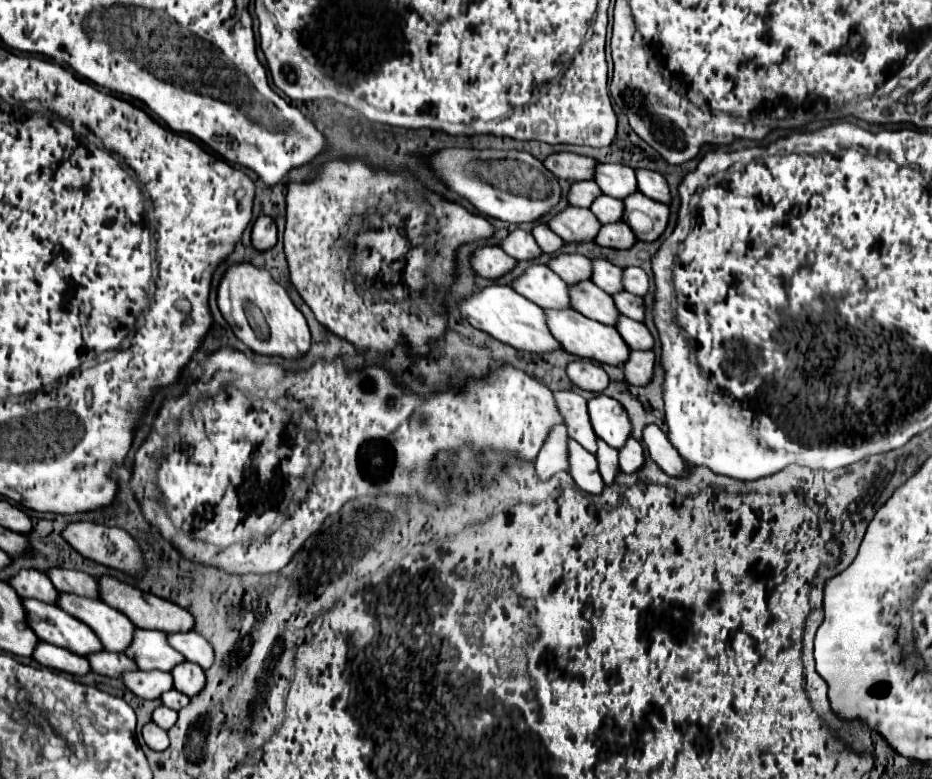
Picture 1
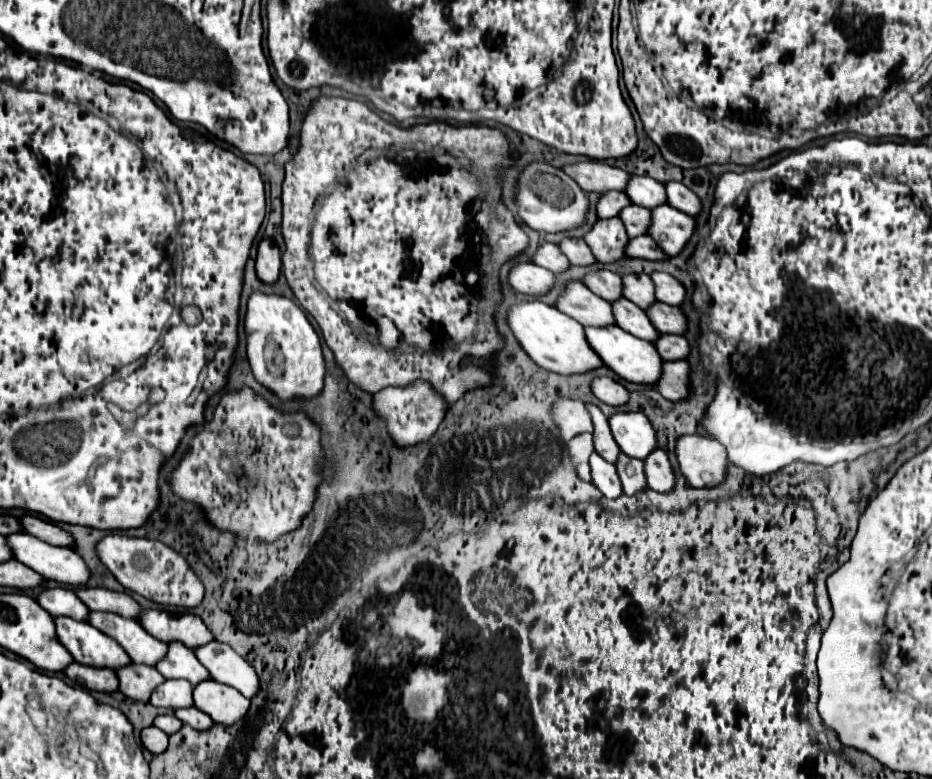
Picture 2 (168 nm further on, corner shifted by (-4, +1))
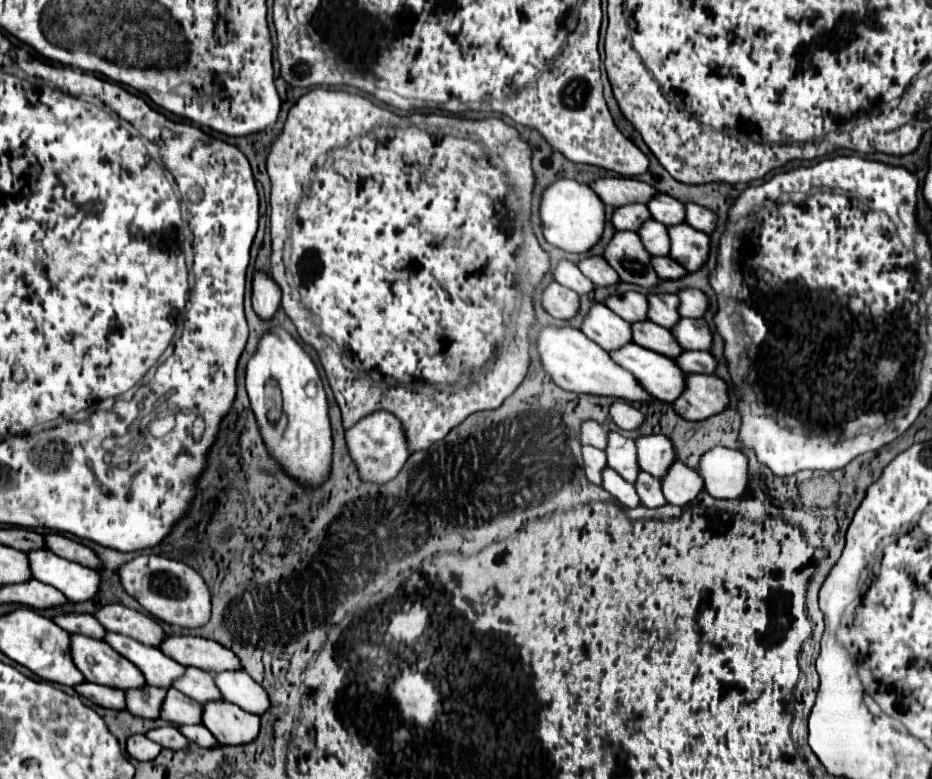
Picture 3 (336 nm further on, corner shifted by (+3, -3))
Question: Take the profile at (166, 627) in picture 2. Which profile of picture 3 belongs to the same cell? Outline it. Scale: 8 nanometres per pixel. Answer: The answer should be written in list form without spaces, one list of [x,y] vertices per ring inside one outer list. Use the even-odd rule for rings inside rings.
[[[167,636],[161,644],[161,652],[181,666],[193,666],[213,674],[225,670],[243,670],[233,652],[215,640],[205,640],[199,636]]]

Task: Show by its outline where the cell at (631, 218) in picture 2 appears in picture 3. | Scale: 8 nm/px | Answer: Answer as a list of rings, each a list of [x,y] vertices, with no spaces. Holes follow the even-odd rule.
[[[647,220],[641,226],[639,236],[641,236],[645,248],[653,256],[669,256],[669,236],[667,236],[667,228],[661,226],[661,222]]]

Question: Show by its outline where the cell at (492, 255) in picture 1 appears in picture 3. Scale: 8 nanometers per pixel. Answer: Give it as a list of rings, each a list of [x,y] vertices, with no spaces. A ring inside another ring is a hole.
[[[553,282],[543,290],[543,306],[557,320],[571,320],[577,316],[581,300],[577,292]]]

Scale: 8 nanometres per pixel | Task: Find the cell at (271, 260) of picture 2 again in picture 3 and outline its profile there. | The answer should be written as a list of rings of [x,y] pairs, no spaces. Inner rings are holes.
[[[255,272],[253,278],[253,310],[261,320],[271,320],[281,304],[279,286],[263,272]]]

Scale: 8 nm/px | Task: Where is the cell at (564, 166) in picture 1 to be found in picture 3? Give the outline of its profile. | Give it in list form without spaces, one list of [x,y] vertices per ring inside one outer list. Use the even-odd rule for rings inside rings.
[[[601,178],[597,182],[591,184],[591,188],[597,192],[597,196],[615,208],[627,206],[627,204],[645,204],[649,202],[649,198],[653,198],[653,194],[657,194],[657,190],[653,190],[653,186],[649,186],[647,182],[635,180],[635,178]]]

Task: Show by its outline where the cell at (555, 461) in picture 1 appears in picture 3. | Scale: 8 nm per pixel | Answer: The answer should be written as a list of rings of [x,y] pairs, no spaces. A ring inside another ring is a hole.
[[[583,446],[583,460],[585,460],[587,480],[593,484],[601,484],[601,470],[607,466],[605,452],[593,446]]]

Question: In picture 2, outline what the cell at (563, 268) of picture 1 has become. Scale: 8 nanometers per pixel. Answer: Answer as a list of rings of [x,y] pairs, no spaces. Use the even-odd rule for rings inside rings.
[[[590,270],[584,278],[582,278],[584,286],[590,288],[592,292],[596,292],[600,298],[612,302],[616,298],[622,296],[622,288],[620,288],[620,276],[610,272],[610,270]]]

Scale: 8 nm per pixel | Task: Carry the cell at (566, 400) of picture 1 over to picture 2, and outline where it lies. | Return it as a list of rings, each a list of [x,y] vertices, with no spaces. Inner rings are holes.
[[[586,404],[588,406],[588,414],[592,418],[594,424],[594,432],[592,432],[592,440],[594,440],[594,450],[608,462],[616,462],[616,456],[620,452],[618,444],[614,442],[610,428],[608,428],[608,420],[602,414],[602,410],[594,404]]]

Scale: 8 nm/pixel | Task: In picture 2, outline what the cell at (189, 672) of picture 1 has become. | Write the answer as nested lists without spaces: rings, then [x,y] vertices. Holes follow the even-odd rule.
[[[212,678],[196,684],[192,690],[192,698],[198,710],[204,710],[208,716],[214,718],[214,722],[226,726],[236,724],[248,712],[250,706],[250,700],[244,698],[238,690],[220,684]]]

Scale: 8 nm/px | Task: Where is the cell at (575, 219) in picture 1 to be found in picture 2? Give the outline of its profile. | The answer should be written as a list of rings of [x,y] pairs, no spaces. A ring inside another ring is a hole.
[[[598,218],[584,234],[584,242],[590,246],[596,260],[616,262],[626,256],[624,246],[628,242],[628,234],[620,218]]]

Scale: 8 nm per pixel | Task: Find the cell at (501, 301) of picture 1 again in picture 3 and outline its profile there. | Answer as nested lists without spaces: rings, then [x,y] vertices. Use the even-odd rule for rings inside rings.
[[[545,326],[539,330],[537,350],[541,354],[541,362],[547,374],[563,390],[577,392],[577,394],[611,396],[611,398],[619,398],[625,402],[639,402],[643,406],[645,402],[655,402],[655,398],[641,384],[637,384],[637,378],[633,378],[625,368],[617,366],[609,358],[609,354],[599,344],[589,340],[581,330]]]

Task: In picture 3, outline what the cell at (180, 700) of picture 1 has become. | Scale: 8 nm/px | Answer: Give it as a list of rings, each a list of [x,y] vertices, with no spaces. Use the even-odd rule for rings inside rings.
[[[179,726],[181,734],[185,734],[187,740],[195,742],[197,746],[201,748],[215,748],[217,746],[217,740],[213,738],[213,734],[205,728],[205,726]]]

